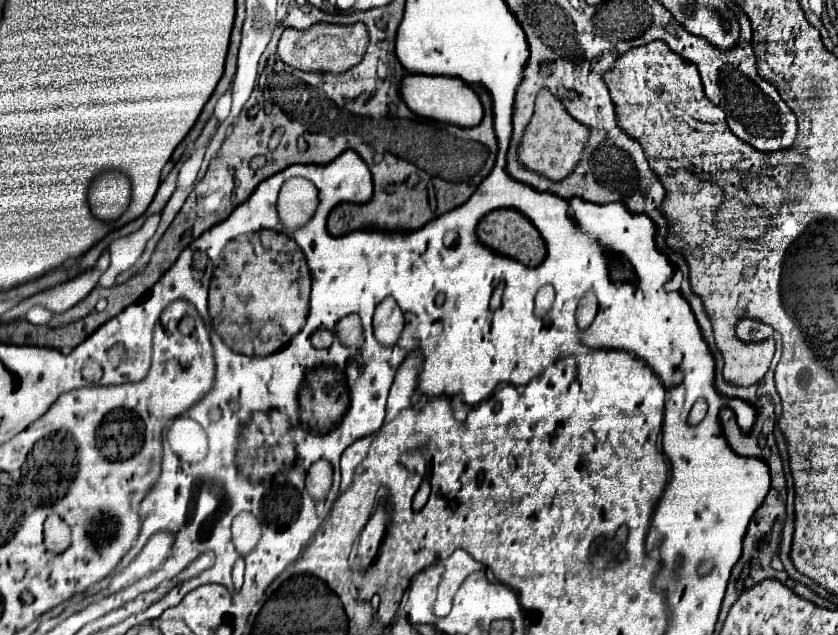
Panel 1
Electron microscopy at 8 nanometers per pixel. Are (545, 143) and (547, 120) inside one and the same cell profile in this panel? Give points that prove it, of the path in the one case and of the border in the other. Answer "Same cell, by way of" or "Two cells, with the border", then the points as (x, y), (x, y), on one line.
Same cell, by way of (546, 132)

